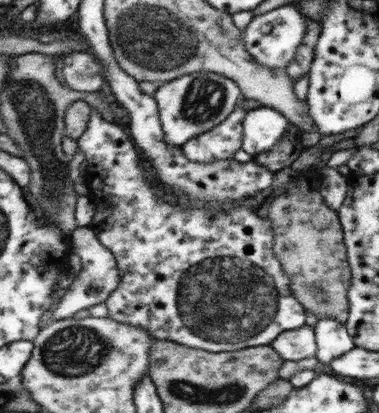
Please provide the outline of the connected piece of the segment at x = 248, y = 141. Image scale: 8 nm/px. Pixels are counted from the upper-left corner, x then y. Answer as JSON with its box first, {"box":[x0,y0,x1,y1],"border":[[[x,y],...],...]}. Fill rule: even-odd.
{"box":[241,106,289,155],"border":[[[260,106],[246,112],[242,126],[241,150],[260,155],[261,152],[272,151],[285,138],[289,120],[277,109]]]}

